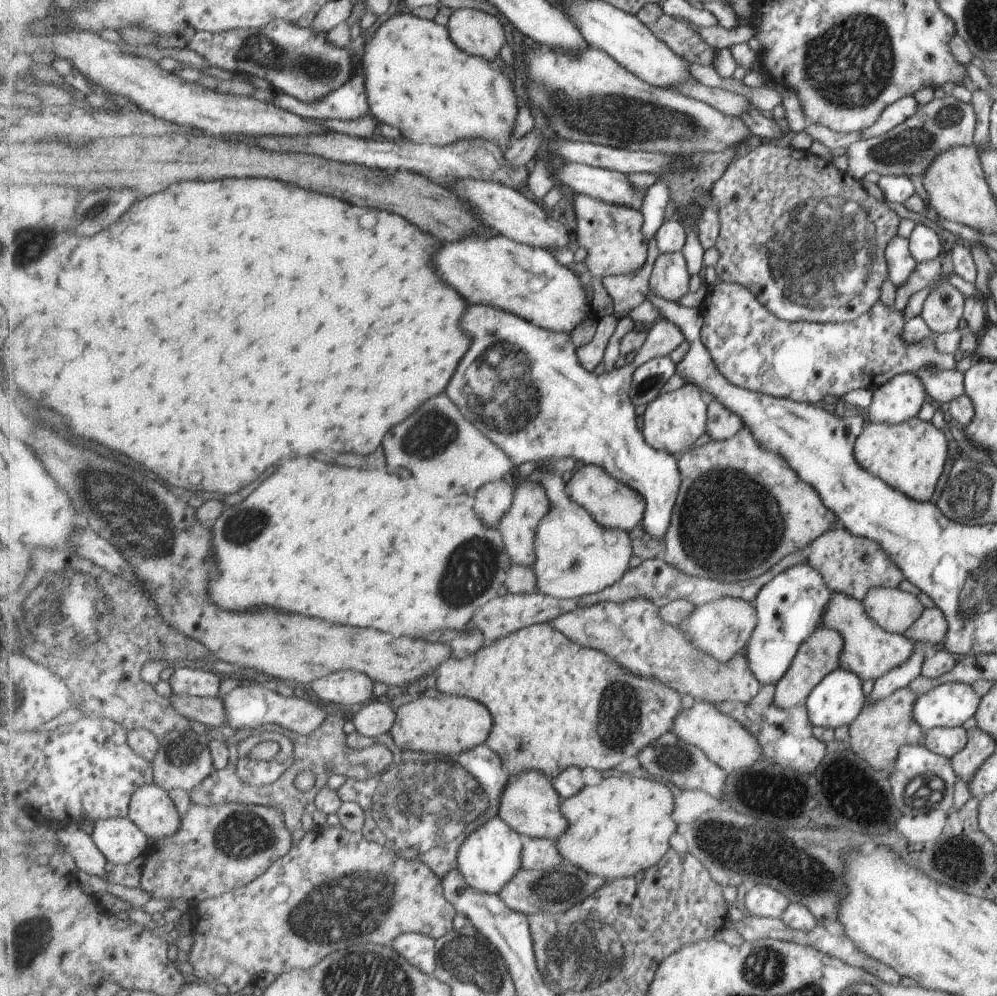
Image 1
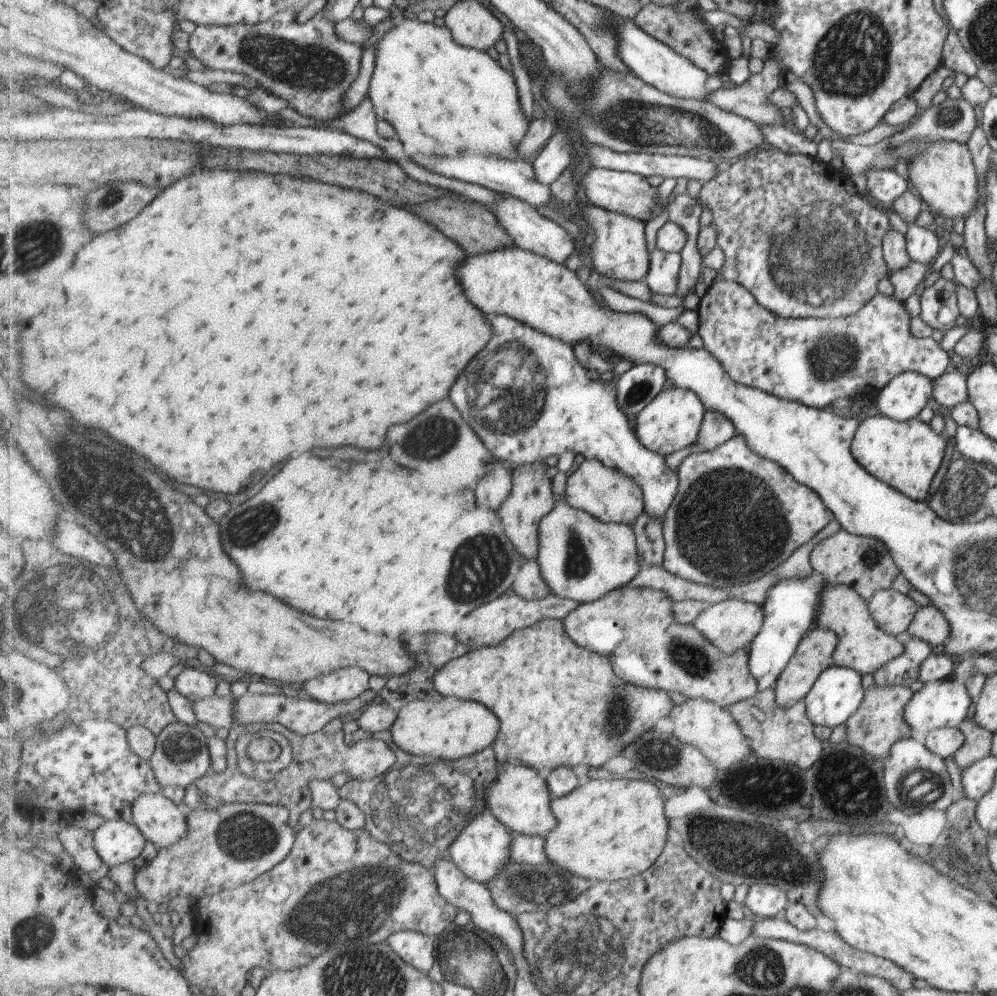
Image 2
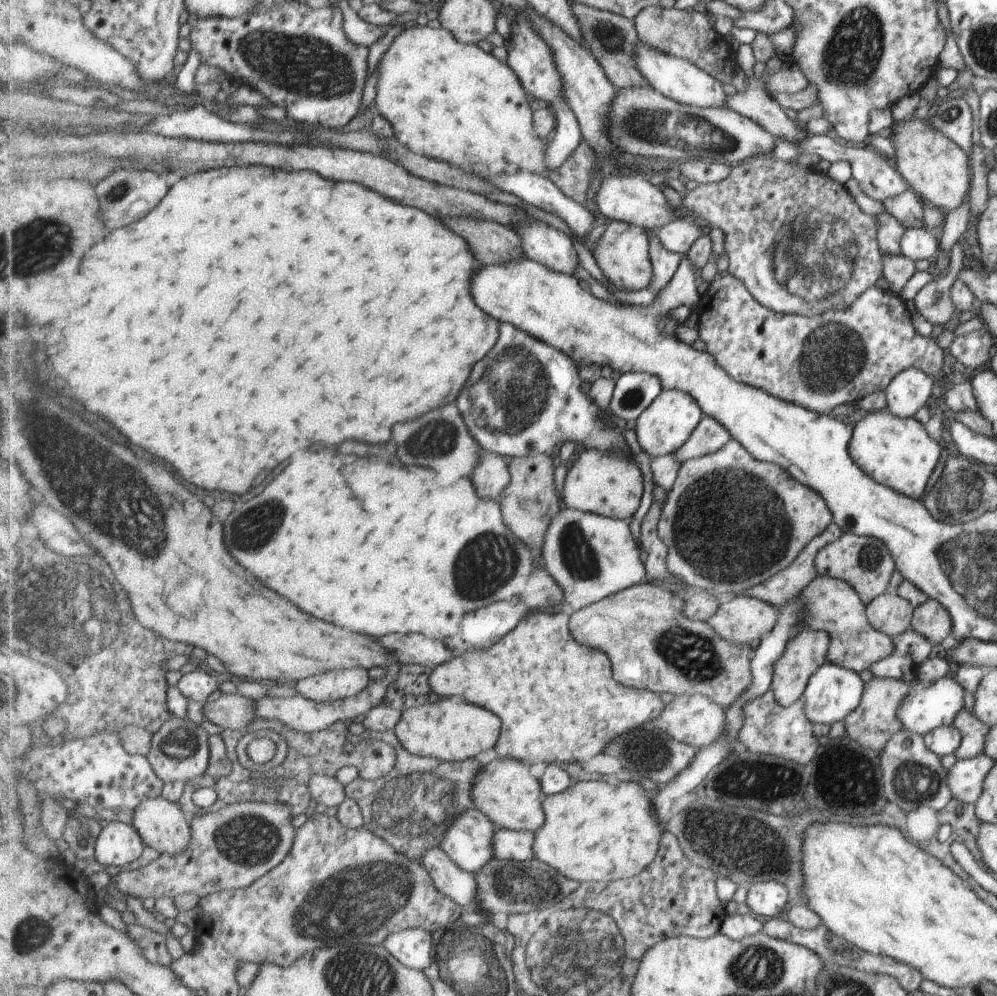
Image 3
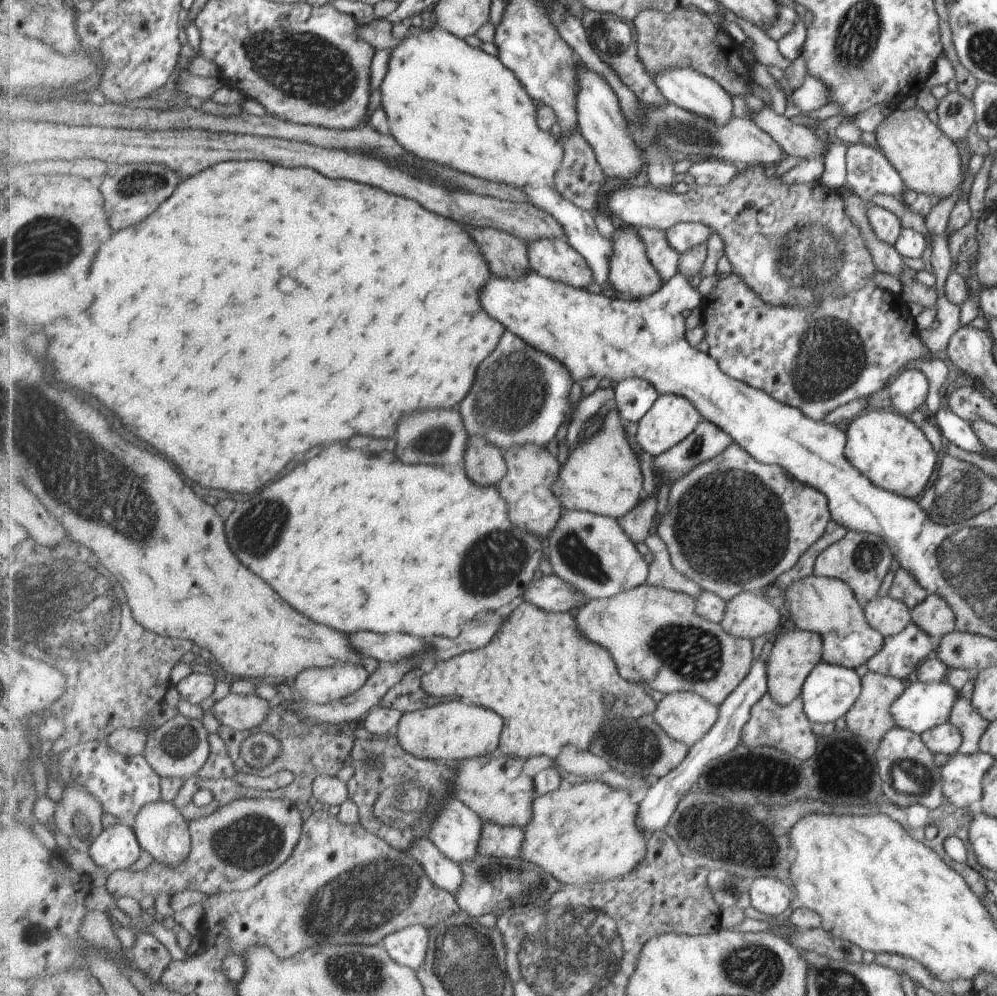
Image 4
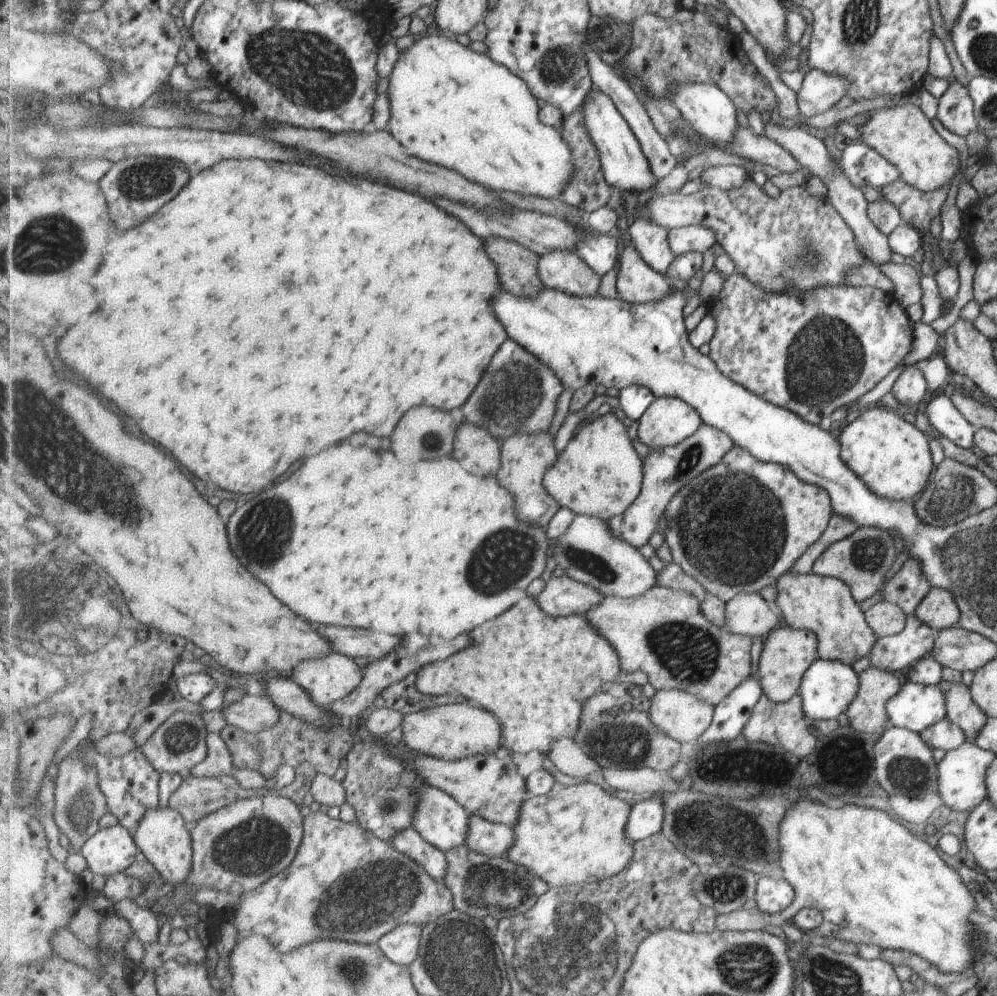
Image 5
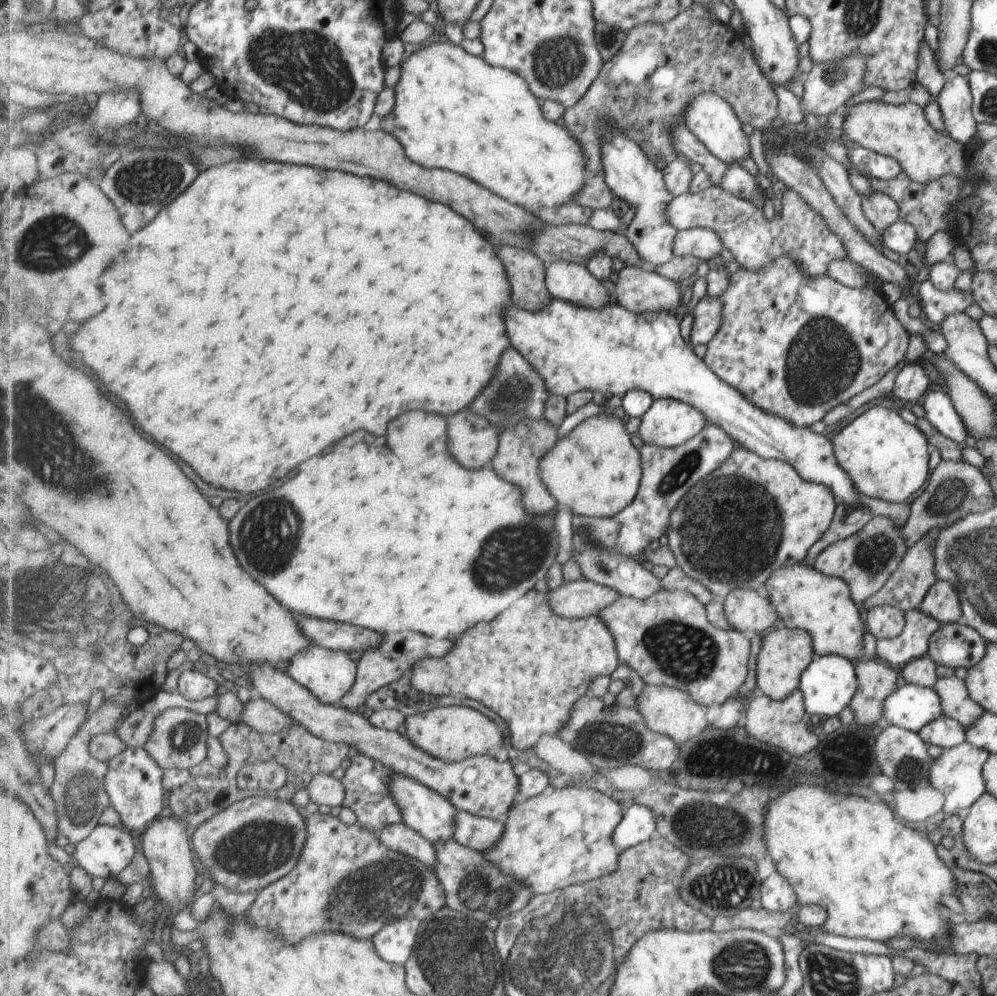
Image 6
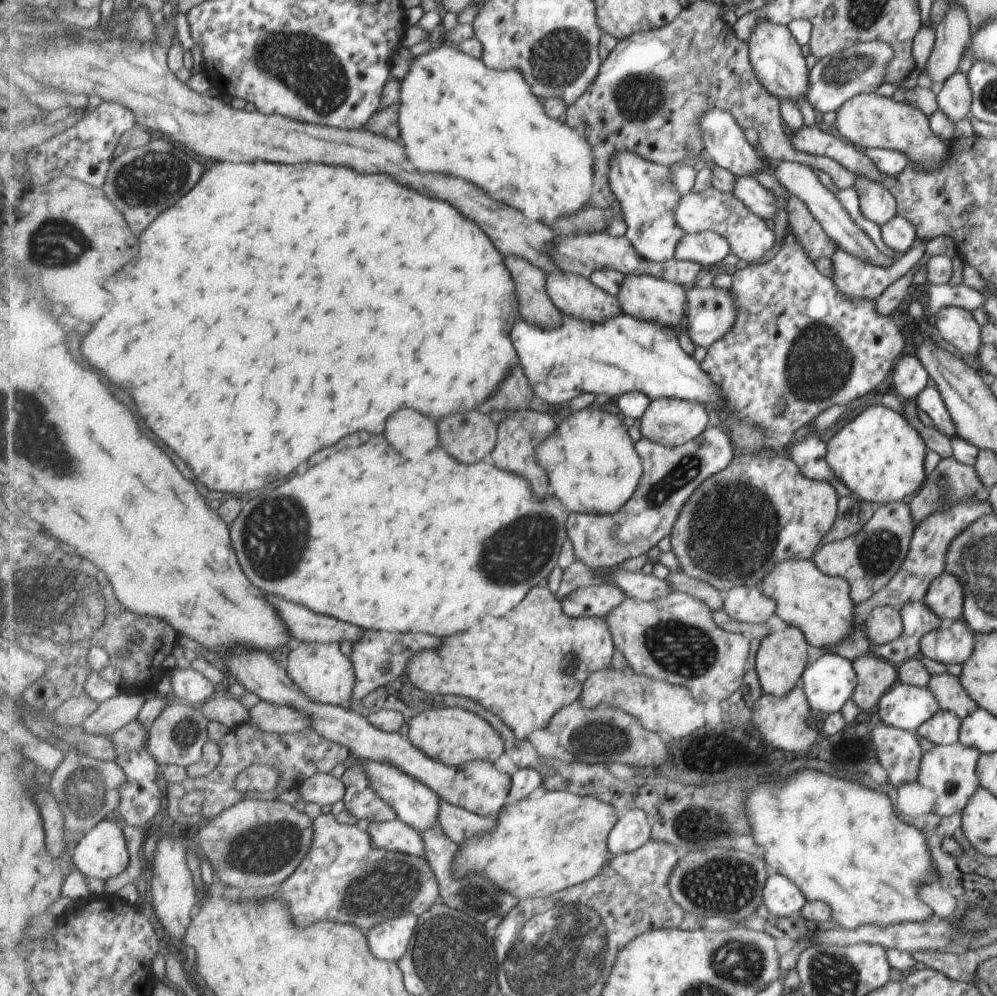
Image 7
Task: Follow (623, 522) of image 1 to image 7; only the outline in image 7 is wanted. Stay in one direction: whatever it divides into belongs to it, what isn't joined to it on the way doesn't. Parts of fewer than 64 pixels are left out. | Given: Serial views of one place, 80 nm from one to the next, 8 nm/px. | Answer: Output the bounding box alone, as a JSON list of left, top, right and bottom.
[536,407,644,514]

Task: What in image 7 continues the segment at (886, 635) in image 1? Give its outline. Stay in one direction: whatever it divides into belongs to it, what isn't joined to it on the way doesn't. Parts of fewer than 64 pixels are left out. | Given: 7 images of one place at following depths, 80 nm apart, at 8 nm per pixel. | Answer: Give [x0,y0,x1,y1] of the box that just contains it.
[761,559,851,650]

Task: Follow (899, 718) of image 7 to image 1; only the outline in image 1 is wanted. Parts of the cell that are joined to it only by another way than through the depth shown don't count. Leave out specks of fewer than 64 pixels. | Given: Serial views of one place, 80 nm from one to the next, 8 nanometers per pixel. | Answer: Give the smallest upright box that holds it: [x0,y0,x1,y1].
[913,682,981,732]

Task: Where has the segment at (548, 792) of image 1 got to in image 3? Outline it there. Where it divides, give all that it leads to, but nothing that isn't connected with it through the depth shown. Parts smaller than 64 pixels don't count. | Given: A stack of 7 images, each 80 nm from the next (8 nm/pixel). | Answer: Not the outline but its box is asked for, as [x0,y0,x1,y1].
[472,756,547,833]

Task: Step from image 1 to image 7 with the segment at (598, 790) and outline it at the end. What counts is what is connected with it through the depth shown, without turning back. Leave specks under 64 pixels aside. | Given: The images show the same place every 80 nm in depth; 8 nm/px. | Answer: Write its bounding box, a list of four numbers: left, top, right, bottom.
[454,791,620,901]

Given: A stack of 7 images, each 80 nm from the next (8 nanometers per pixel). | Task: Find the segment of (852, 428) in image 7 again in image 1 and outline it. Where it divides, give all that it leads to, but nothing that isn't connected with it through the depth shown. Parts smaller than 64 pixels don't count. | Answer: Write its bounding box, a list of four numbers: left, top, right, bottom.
[853,417,945,502]

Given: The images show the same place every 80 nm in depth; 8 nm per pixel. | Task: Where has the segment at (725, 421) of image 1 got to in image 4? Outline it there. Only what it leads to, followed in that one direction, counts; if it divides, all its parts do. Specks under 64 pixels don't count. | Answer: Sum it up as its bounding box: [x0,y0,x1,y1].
[653,418,732,485]

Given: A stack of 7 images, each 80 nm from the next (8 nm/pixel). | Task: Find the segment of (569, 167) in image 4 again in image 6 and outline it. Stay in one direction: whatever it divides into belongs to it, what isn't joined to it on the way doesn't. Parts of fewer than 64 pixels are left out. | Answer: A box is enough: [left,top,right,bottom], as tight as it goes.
[564,2,778,211]

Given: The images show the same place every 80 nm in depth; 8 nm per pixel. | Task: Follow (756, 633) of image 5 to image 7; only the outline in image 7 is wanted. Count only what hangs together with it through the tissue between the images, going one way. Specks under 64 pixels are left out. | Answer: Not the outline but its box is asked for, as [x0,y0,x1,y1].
[722,585,773,624]

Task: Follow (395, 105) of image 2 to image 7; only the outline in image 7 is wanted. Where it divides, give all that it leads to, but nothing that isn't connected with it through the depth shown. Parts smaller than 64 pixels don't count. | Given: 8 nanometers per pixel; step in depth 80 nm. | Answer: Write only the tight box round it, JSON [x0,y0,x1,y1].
[400,43,596,226]

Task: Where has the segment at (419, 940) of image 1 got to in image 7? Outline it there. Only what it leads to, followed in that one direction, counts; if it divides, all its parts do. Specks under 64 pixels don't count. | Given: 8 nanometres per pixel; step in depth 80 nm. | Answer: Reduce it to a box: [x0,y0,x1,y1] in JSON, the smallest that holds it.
[366,912,419,962]

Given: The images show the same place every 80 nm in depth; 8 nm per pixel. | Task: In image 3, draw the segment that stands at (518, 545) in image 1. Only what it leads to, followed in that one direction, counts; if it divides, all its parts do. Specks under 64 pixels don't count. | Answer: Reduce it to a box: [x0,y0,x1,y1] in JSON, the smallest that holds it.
[501,452,564,554]

